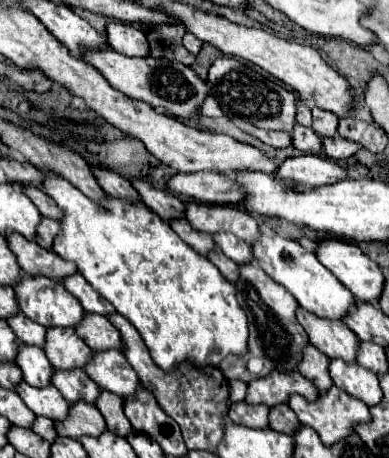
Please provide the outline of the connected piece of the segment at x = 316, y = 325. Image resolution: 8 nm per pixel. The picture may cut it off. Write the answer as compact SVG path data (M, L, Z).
M298 308L298 322L310 336L310 344L316 346L322 354L328 358L340 358L348 364L356 362L360 340L354 336L354 332L342 324L330 324L330 320L322 320L304 308Z

